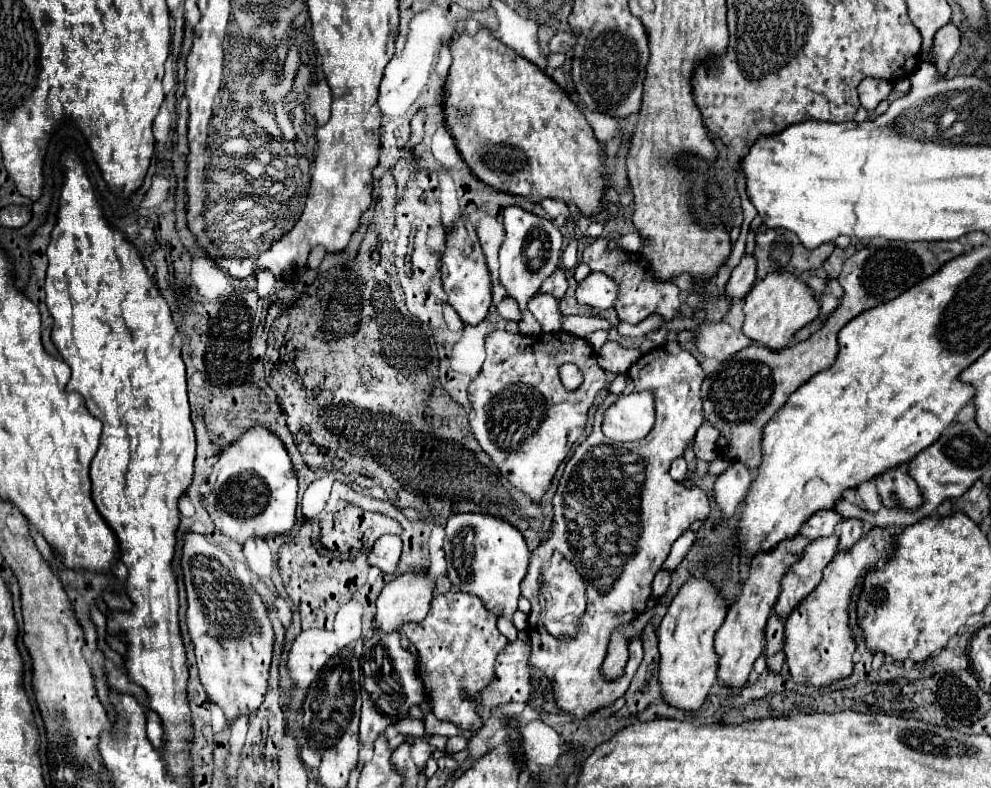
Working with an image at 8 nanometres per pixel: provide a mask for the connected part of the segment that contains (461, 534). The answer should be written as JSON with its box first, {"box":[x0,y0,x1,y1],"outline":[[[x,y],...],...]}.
{"box":[444,513,530,619],"outline":[[[454,513],[446,523],[444,551],[448,563],[448,579],[456,591],[476,595],[482,599],[490,613],[510,619],[518,609],[520,583],[528,571],[530,551],[526,541],[514,525],[506,525],[500,517],[490,517],[488,513]]]}

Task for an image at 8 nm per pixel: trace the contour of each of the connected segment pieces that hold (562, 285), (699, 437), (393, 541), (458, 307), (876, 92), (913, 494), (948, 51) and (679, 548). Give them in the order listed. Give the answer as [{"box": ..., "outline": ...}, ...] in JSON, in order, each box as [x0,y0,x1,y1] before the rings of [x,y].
[{"box":[542,267,568,299],"outline":[[[558,267],[544,283],[542,283],[542,293],[552,293],[556,299],[562,299],[564,293],[568,289],[568,281],[566,281],[566,273]]]},{"box":[694,421,718,461],"outline":[[[704,421],[694,437],[694,455],[696,459],[702,459],[702,461],[714,461],[716,459],[716,439],[718,439],[718,431],[708,423]]]},{"box":[368,535,402,573],"outline":[[[384,535],[376,541],[374,549],[368,555],[370,565],[382,569],[382,573],[394,573],[402,551],[402,539],[396,535]]]},{"box":[442,219,492,325],"outline":[[[458,219],[452,231],[446,233],[446,249],[442,253],[442,289],[448,297],[448,303],[454,307],[464,325],[478,325],[488,315],[492,301],[492,281],[486,265],[486,257],[476,237],[476,229],[468,219]]]},{"box":[858,79,892,111],"outline":[[[864,79],[858,85],[858,93],[860,93],[860,103],[866,111],[874,111],[878,107],[880,101],[884,101],[892,91],[892,83],[890,81],[882,81],[882,79]]]},{"box":[876,467,924,511],"outline":[[[894,467],[876,479],[880,499],[884,507],[888,509],[904,509],[904,511],[916,511],[924,505],[924,497],[916,485],[916,481],[906,473],[904,467]]]},{"box":[934,23,960,77],"outline":[[[954,23],[944,25],[934,37],[934,59],[936,59],[936,69],[940,77],[948,71],[948,61],[954,57],[958,47],[960,47],[958,27]]]},{"box":[662,529,696,575],"outline":[[[688,529],[674,545],[672,545],[672,551],[670,551],[670,555],[666,557],[666,561],[664,561],[664,565],[662,565],[662,569],[664,571],[668,571],[670,575],[676,571],[676,567],[682,563],[682,559],[686,557],[686,553],[690,551],[690,547],[692,547],[692,543],[694,543],[694,539],[696,539],[696,535]]]}]

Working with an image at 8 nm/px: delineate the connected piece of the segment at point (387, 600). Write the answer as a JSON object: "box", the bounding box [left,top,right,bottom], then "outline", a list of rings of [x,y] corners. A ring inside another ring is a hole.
{"box":[376,571,436,631],"outline":[[[426,571],[404,573],[390,581],[376,601],[376,629],[398,631],[406,621],[422,621],[430,609],[436,581]]]}

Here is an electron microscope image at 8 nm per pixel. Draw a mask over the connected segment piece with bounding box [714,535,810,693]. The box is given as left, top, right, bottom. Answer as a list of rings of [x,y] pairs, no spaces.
[[[802,535],[794,539],[786,539],[776,549],[768,553],[758,553],[750,563],[748,577],[742,581],[742,593],[738,601],[730,607],[714,641],[714,649],[718,655],[718,683],[724,687],[730,687],[734,693],[738,693],[746,685],[748,675],[754,667],[754,661],[764,653],[764,645],[766,645],[764,629],[766,629],[770,611],[776,605],[778,595],[782,591],[780,581],[786,575],[786,569],[790,569],[790,565],[794,565],[802,557],[802,551],[806,549],[808,543],[810,539]]]

